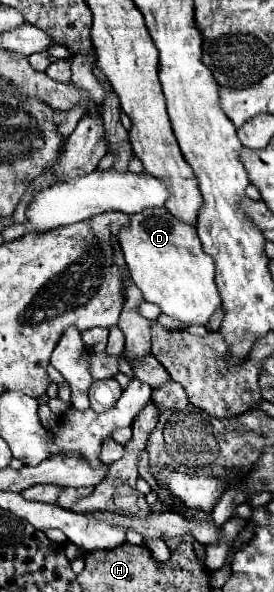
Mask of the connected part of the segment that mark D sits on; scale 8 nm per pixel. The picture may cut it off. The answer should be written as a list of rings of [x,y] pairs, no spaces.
[[[163,206],[145,208],[129,218],[129,226],[119,230],[117,240],[125,254],[131,278],[143,292],[143,298],[157,304],[163,314],[177,318],[187,326],[205,326],[211,314],[221,306],[221,296],[215,284],[215,262],[203,252],[195,226],[181,224],[181,220],[171,216]]]

